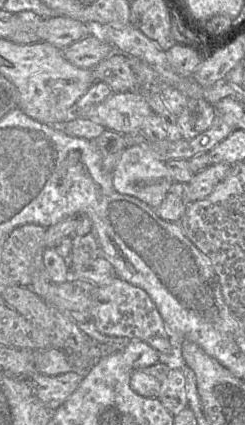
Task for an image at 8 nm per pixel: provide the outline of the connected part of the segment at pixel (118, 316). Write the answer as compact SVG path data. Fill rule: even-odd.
M118 276L107 285L98 286L94 292L92 301L92 321L98 331L102 334L113 337L128 338L130 340L140 340L150 345L161 355L173 354L173 349L163 319L150 296L141 288L126 282Z

